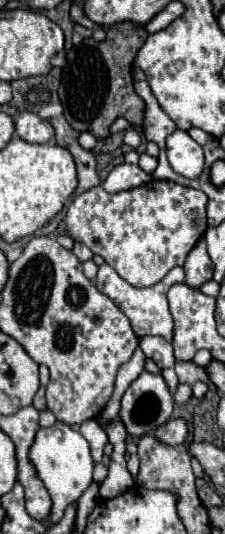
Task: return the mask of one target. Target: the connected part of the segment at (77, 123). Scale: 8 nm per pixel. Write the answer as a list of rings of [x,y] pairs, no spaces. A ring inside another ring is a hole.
[[[122,22],[108,28],[108,38],[104,42],[86,38],[78,48],[70,52],[70,58],[66,58],[64,76],[62,76],[58,94],[64,106],[64,116],[74,130],[90,132],[98,140],[106,140],[110,136],[110,124],[118,116],[124,116],[126,120],[130,120],[132,126],[142,124],[144,102],[134,92],[130,68],[146,36],[148,34],[142,26],[132,22]]]

